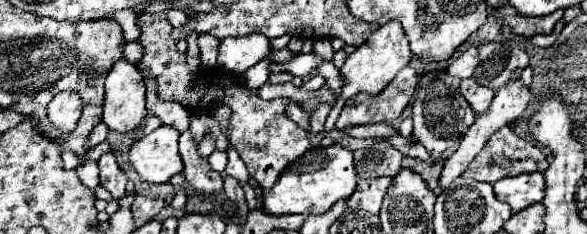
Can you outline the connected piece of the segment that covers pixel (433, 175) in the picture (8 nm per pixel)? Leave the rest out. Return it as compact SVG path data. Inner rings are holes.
M403 157L403 167L409 167L421 175L425 175L425 183L429 189L435 189L437 187L437 179L441 175L441 169L443 165L441 163L425 163L421 159L413 159L413 157Z

